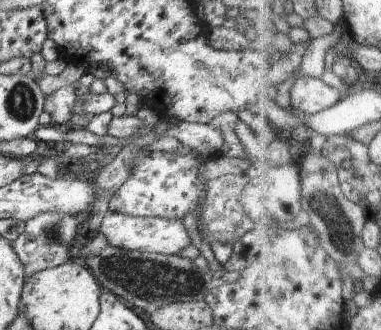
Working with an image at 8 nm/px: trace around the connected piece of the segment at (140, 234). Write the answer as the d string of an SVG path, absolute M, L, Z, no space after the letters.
M108 210L102 219L100 232L103 233L111 247L125 251L173 255L191 244L191 237L179 219L130 216L113 213L111 210Z

